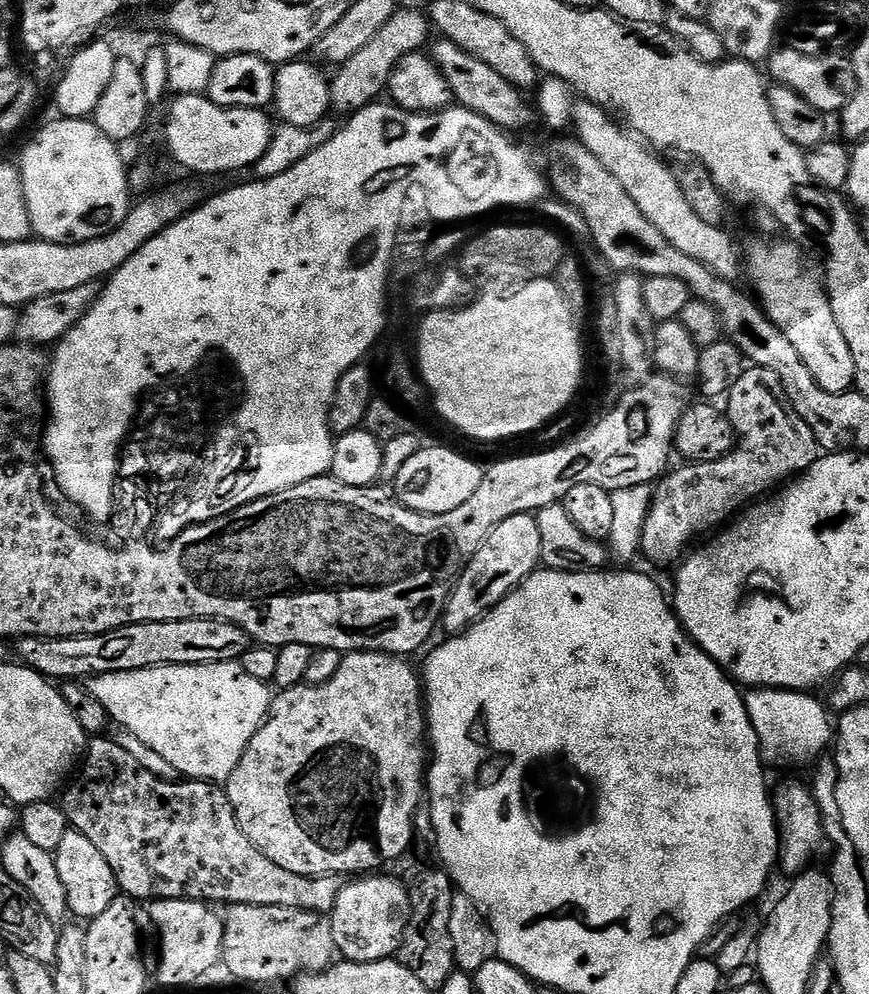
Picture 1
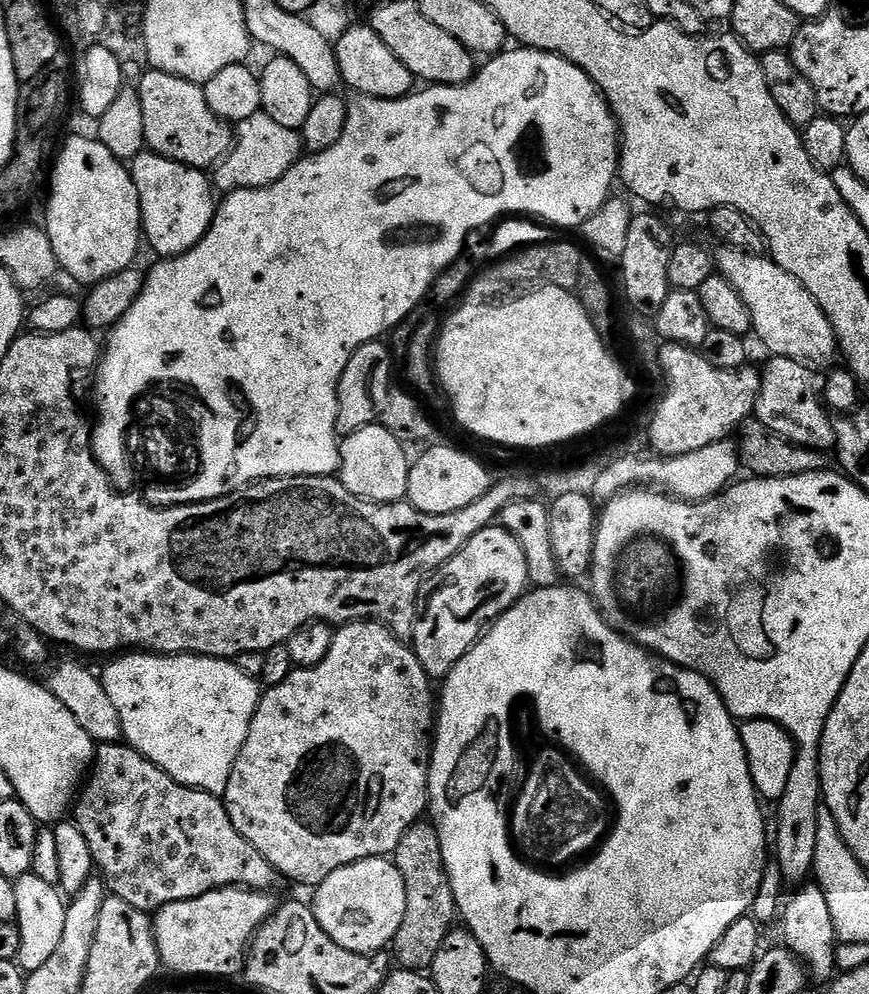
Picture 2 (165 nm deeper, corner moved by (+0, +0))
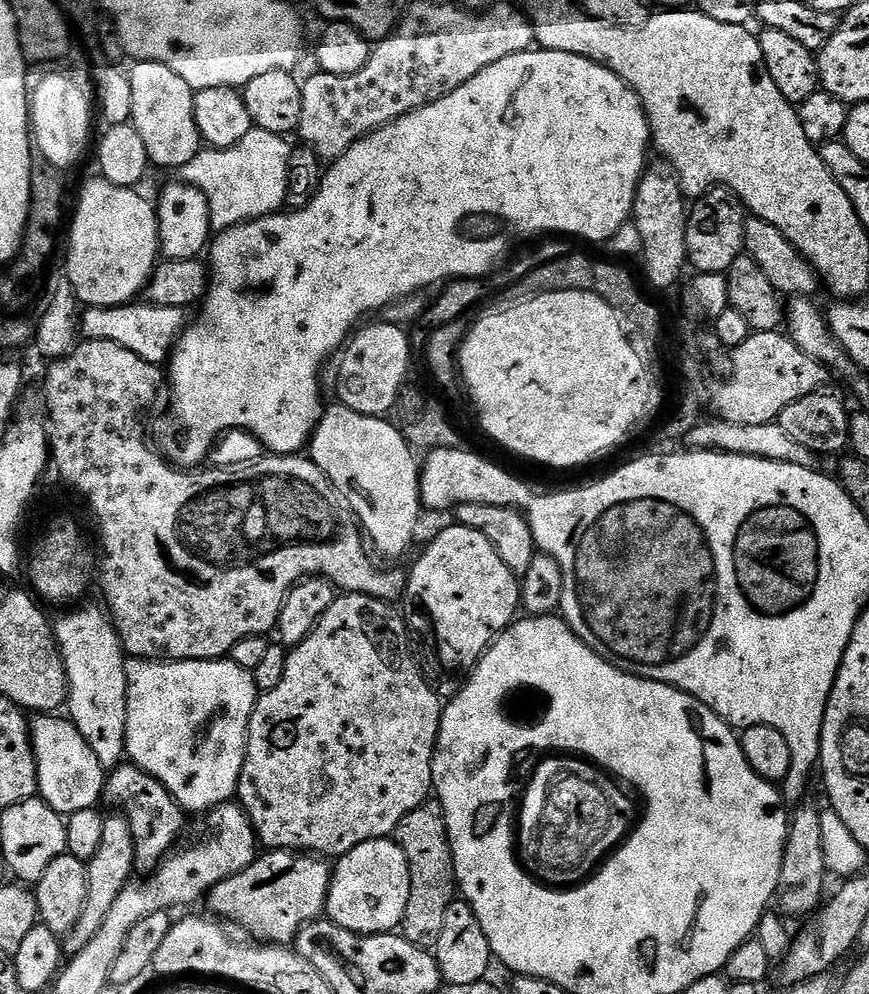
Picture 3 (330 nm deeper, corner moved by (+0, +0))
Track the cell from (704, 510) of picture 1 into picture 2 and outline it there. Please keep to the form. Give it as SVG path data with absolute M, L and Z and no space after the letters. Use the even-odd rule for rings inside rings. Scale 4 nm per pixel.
M772 356L769 361L760 374L755 419L794 444L821 450L835 449L836 425L822 399L822 384L819 379L816 381L812 373L815 371L807 363L781 356Z

